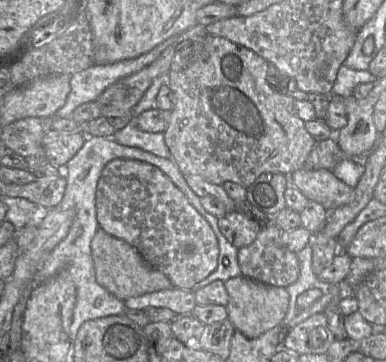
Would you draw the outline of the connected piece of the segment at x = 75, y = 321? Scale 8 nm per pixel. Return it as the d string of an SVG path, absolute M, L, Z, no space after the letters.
M87 136L82 148L67 162L67 164L62 167L57 167L62 168L62 176L66 179L66 189L61 202L55 209L60 211L74 209L75 217L73 223L65 239L54 248L44 261L42 268L33 276L36 287L57 275L66 275L73 281L76 288L76 304L73 311L69 334L73 346L78 331L84 322L108 316L123 315L124 311L127 309L123 301L119 300L97 283L91 254L92 239L100 229L96 215L97 183L103 168L110 161L115 159L138 160L159 168L186 196L190 204L212 228L219 247L218 265L209 276L193 287L193 291L216 280L225 282L228 279L241 276L237 258L238 249L231 245L224 237L218 225L218 218L205 210L200 202L200 197L189 187L184 175L172 159L158 157L139 148L118 144L114 138Z

